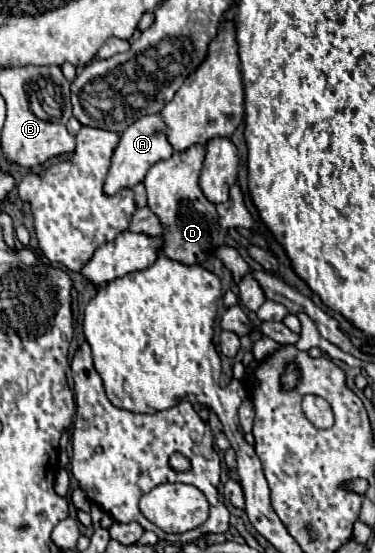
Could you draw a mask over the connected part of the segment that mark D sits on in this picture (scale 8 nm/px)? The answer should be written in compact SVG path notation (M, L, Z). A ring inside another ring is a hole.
M193 144L183 152L175 152L167 160L159 160L145 176L149 208L161 218L165 226L169 226L169 230L161 236L161 254L181 264L201 264L211 254L211 250L225 244L225 232L219 226L215 204L211 204L199 188L203 160L205 144Z

